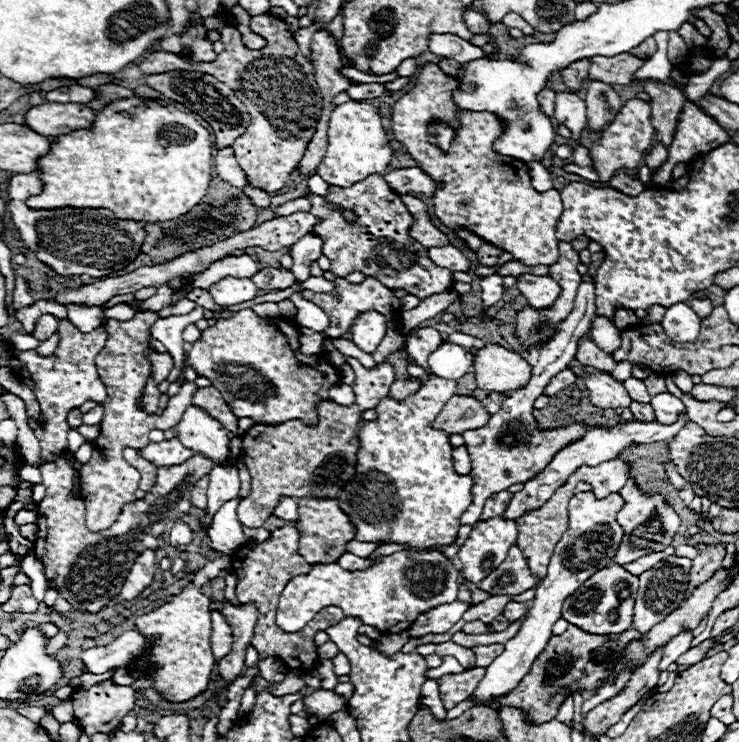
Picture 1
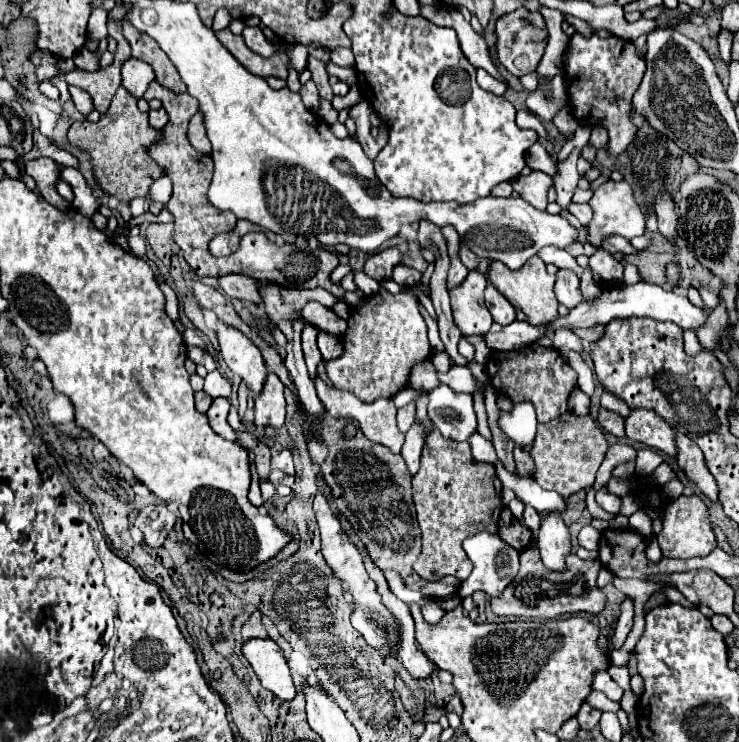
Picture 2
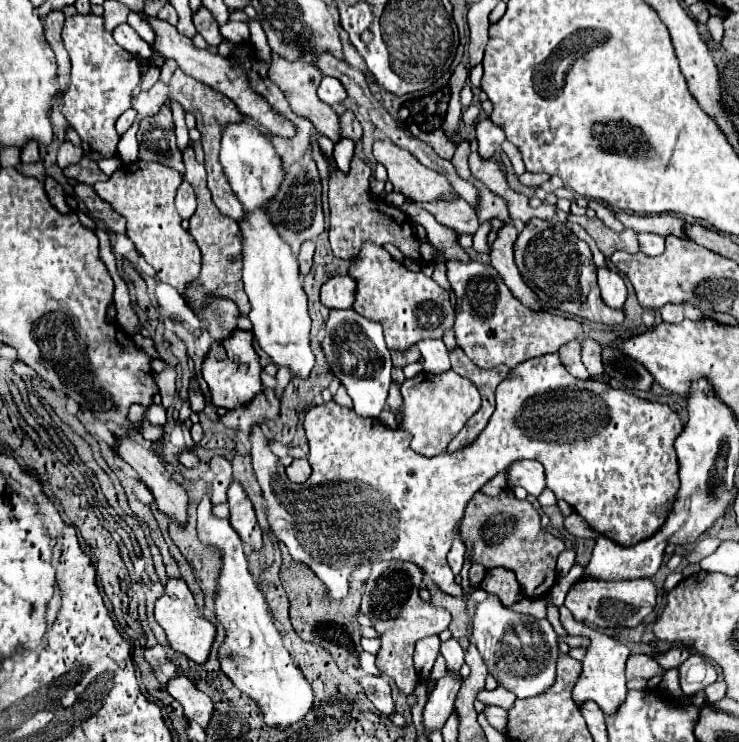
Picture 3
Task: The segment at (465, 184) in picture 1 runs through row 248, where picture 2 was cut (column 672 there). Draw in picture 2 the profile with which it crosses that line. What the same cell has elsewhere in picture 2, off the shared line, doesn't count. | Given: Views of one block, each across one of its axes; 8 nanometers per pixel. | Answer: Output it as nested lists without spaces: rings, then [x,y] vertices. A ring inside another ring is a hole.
[[[680,496],[676,500],[666,502],[664,510],[662,510],[662,522],[664,528],[660,532],[658,544],[662,548],[662,556],[668,558],[694,558],[694,556],[704,556],[710,554],[716,548],[716,536],[712,532],[712,526],[706,520],[708,516],[708,508],[704,504],[704,500],[700,496]]]

